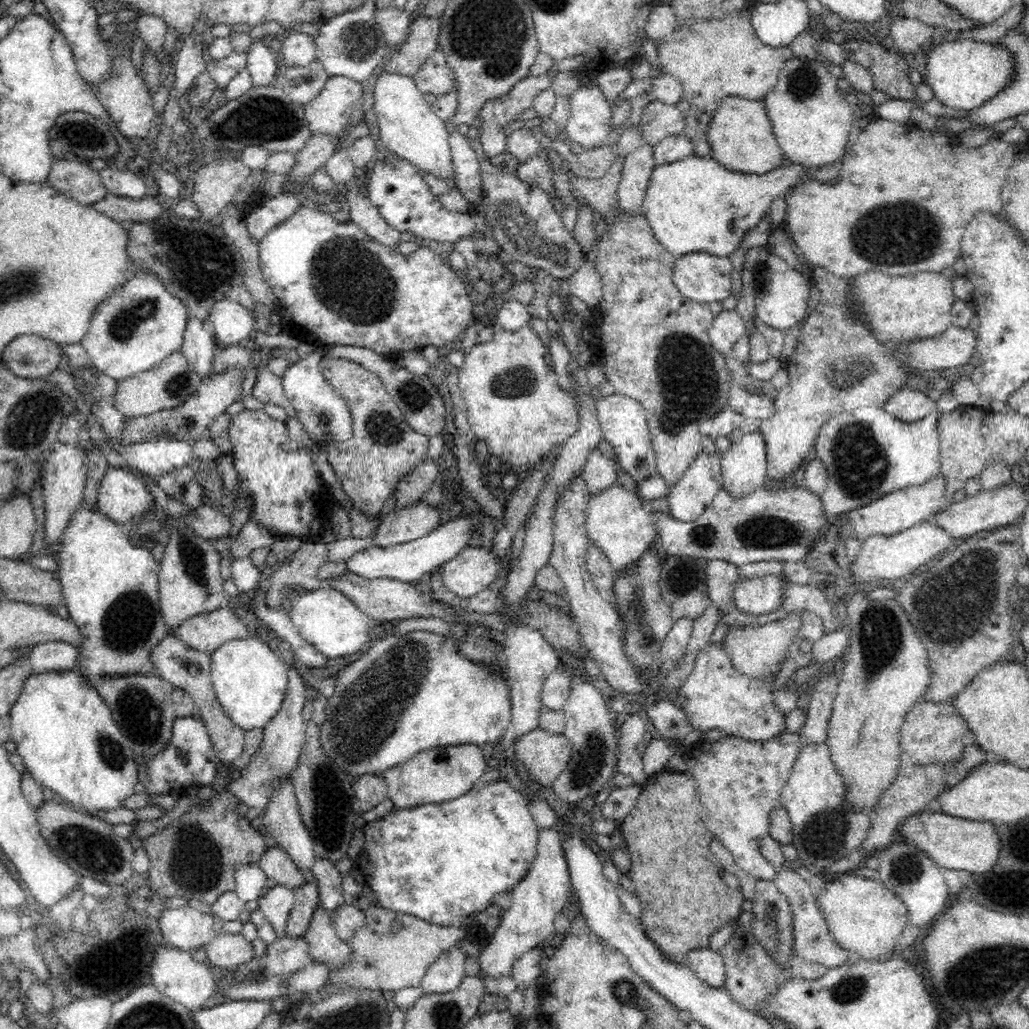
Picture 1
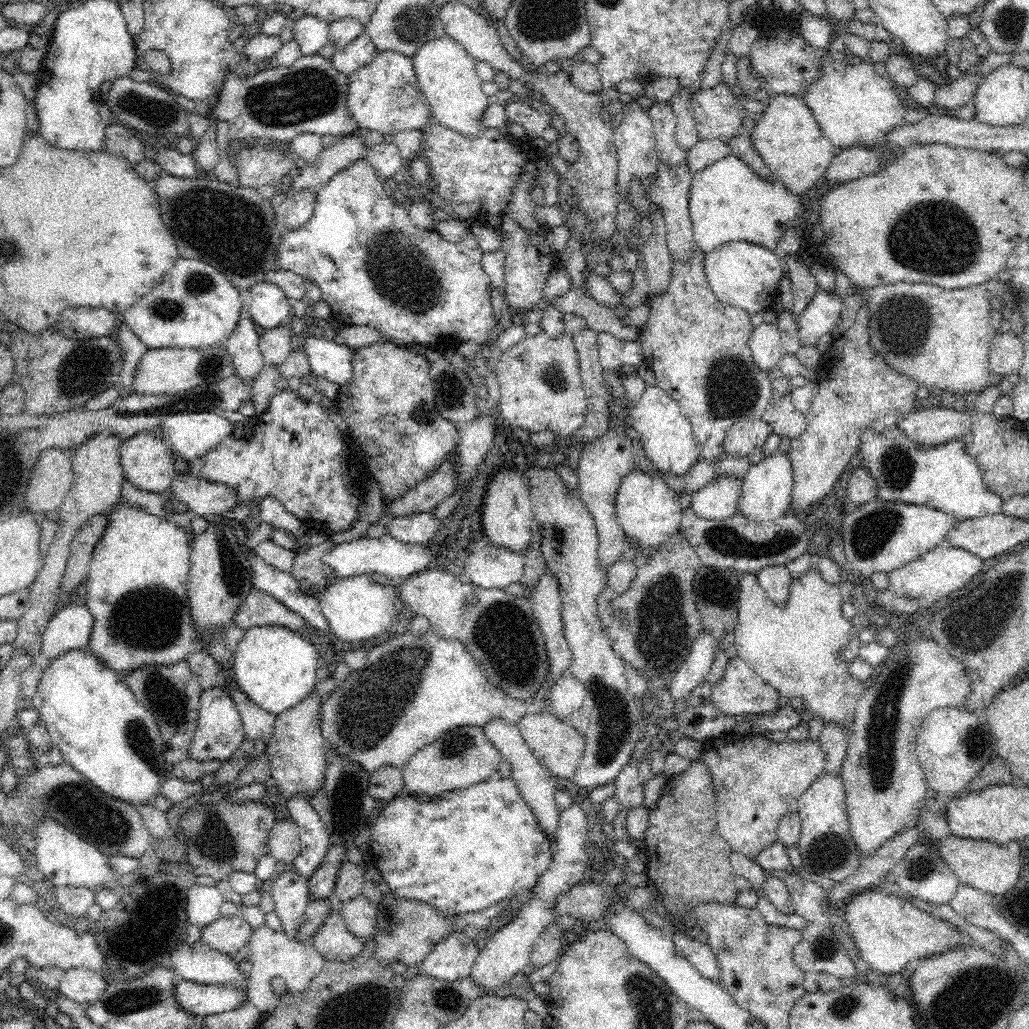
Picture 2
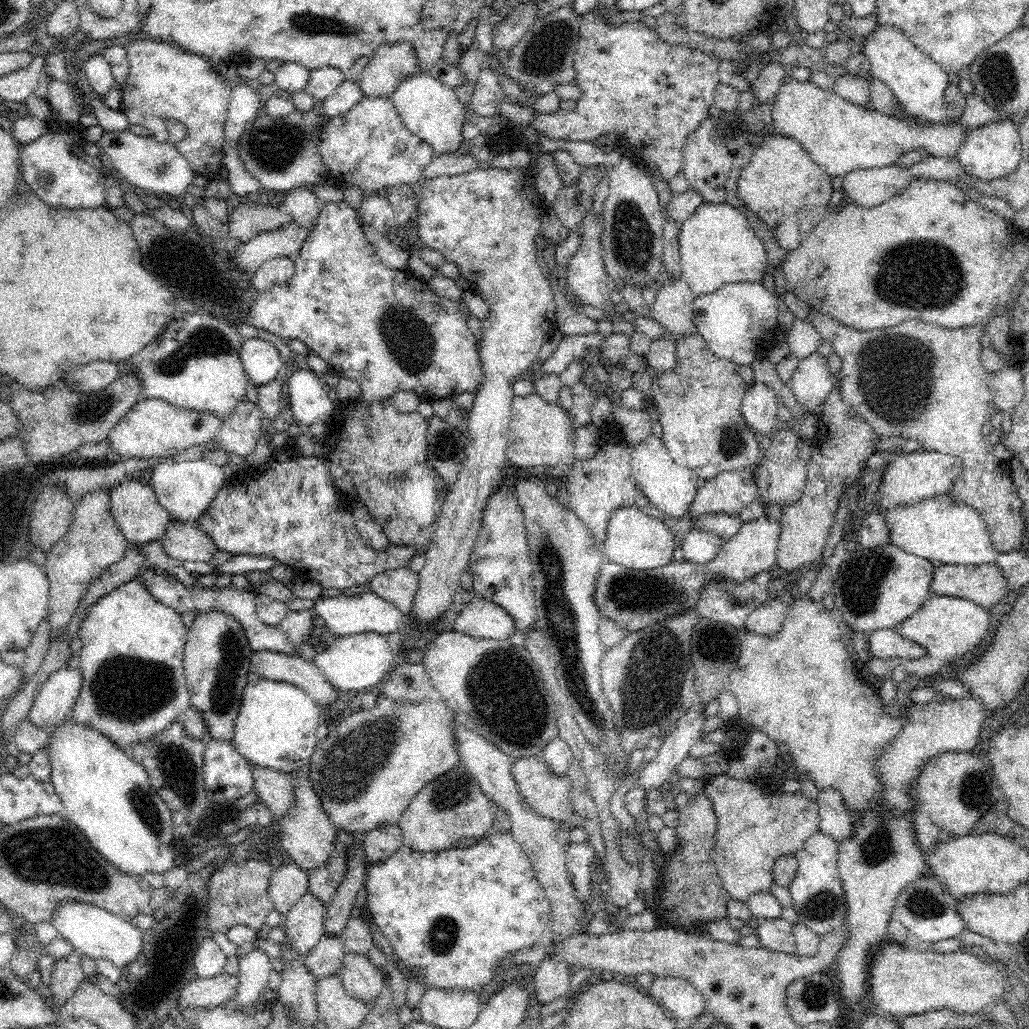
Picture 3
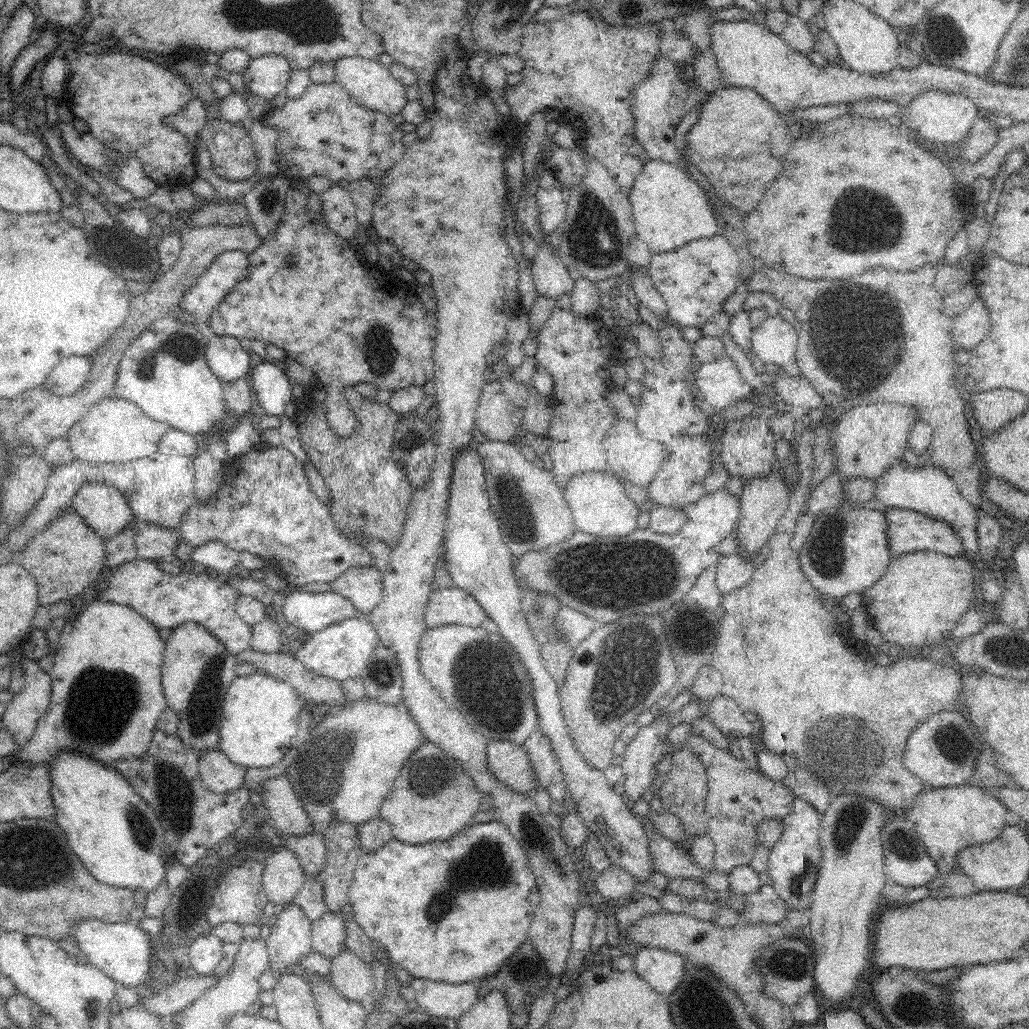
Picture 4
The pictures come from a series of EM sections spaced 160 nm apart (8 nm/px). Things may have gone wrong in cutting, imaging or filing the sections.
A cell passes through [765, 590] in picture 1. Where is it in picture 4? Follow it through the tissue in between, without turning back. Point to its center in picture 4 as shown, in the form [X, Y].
[733, 572]

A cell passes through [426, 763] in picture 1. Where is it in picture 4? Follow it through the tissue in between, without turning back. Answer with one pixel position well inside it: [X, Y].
[434, 799]

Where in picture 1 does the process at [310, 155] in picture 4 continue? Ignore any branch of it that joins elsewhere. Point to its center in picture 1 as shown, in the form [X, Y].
[329, 113]

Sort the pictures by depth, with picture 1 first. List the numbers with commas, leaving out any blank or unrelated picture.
1, 2, 3, 4

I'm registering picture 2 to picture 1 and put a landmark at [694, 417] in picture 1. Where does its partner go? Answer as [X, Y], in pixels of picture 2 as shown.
[730, 413]

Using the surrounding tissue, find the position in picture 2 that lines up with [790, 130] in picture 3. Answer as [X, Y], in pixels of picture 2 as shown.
[797, 89]

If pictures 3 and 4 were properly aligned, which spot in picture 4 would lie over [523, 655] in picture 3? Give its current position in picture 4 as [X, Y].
[502, 633]

